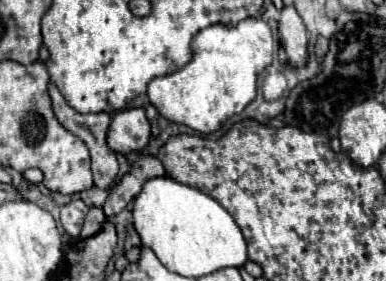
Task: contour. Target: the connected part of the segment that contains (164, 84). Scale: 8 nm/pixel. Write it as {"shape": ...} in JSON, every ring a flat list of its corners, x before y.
{"shape":[[246,18,236,26,214,24,194,36,192,60,182,70,154,78,146,94,166,120,210,134,218,130,226,118,240,114,256,98,258,74,270,66,272,58,274,38,270,26,262,18]]}

